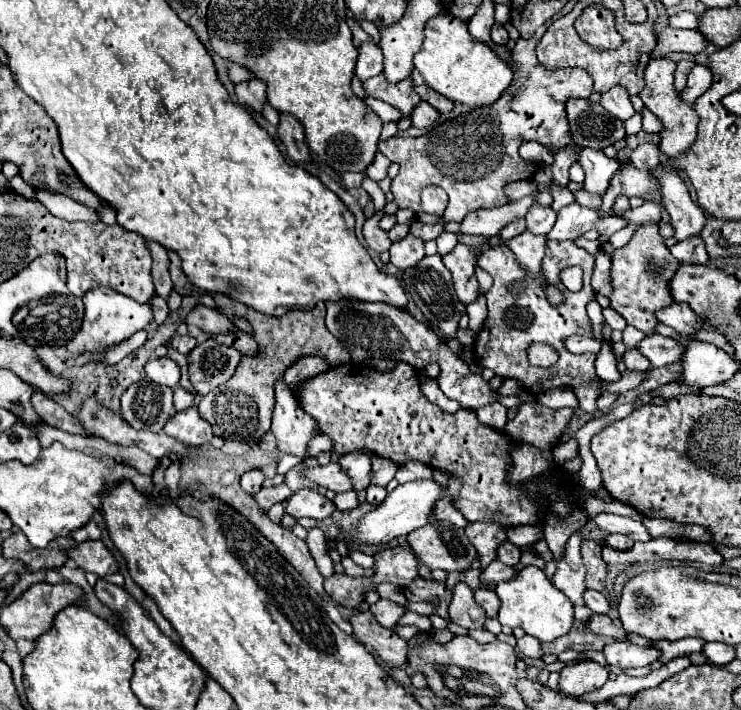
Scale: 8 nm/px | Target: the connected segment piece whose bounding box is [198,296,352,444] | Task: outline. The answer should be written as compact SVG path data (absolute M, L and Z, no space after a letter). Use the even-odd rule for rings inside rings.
M214 296L218 310L232 316L244 316L252 328L254 328L254 340L260 344L260 358L244 356L240 362L240 368L236 370L236 376L232 380L224 382L222 386L214 388L198 402L200 416L210 422L216 436L224 440L238 440L238 442L254 442L258 444L262 436L270 430L270 418L274 408L274 380L276 376L282 376L284 370L306 354L316 354L326 358L332 366L346 364L352 358L348 356L348 350L328 332L324 324L326 308L324 304L316 304L316 308L306 312L286 312L282 318L264 316L252 308L244 308L244 304L236 304L228 300L228 296Z

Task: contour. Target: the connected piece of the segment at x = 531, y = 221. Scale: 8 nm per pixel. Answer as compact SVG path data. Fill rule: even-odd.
M532 204L526 214L526 224L532 234L548 234L556 222L556 212L552 206Z

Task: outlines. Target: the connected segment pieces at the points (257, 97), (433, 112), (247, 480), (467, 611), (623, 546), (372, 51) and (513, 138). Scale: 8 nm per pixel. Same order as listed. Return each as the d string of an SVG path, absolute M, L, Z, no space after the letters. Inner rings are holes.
M250 78L246 82L240 82L234 86L236 88L236 98L242 106L248 106L256 112L262 110L262 104L266 102L266 84L258 78Z
M420 102L414 106L410 120L416 128L428 128L438 120L438 110L432 108L428 102Z
M254 468L254 470L246 472L246 474L242 476L242 480L240 480L242 488L244 488L250 496L254 496L254 494L262 488L262 482L264 482L264 472L262 472L260 468Z
M458 582L454 586L448 616L450 622L464 628L484 628L486 622L486 612L472 600L472 590L464 582Z
M610 534L606 538L606 546L614 548L614 550L630 550L634 546L634 540L624 534Z
M366 42L358 48L358 62L356 62L356 76L364 82L376 74L380 74L384 70L384 64L382 64L382 50L372 44L372 42Z
M520 38L516 42L512 56L510 56L510 68L514 72L514 80L508 86L508 90L504 90L504 94L494 104L480 106L480 108L474 108L474 110L460 114L452 120L446 120L446 122L434 126L424 136L418 136L418 138L396 136L390 140L382 140L378 144L378 148L386 154L386 158L400 166L398 176L392 180L392 194L394 194L394 200L400 208L410 208L422 224L436 224L438 220L462 222L470 210L504 206L508 202L508 198L504 194L506 184L522 180L522 178L532 178L538 172L538 166L534 162L520 158L518 146L522 142L536 140L536 142L542 142L542 146L548 150L556 150L556 148L564 148L564 146L572 144L572 136L568 134L566 102L570 98L588 98L592 94L592 78L582 68L548 70L540 62L532 62L532 50L534 50L534 38L530 38L530 40ZM428 184L444 188L450 196L448 208L442 216L424 214L424 210L420 208L420 192Z

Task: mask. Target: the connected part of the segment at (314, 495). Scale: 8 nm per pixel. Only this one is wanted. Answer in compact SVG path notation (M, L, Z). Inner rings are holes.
M308 488L292 494L286 500L286 512L292 514L294 518L308 516L308 518L314 518L314 520L324 520L334 510L336 510L336 506L334 506L332 500L318 494L316 490L308 490Z

